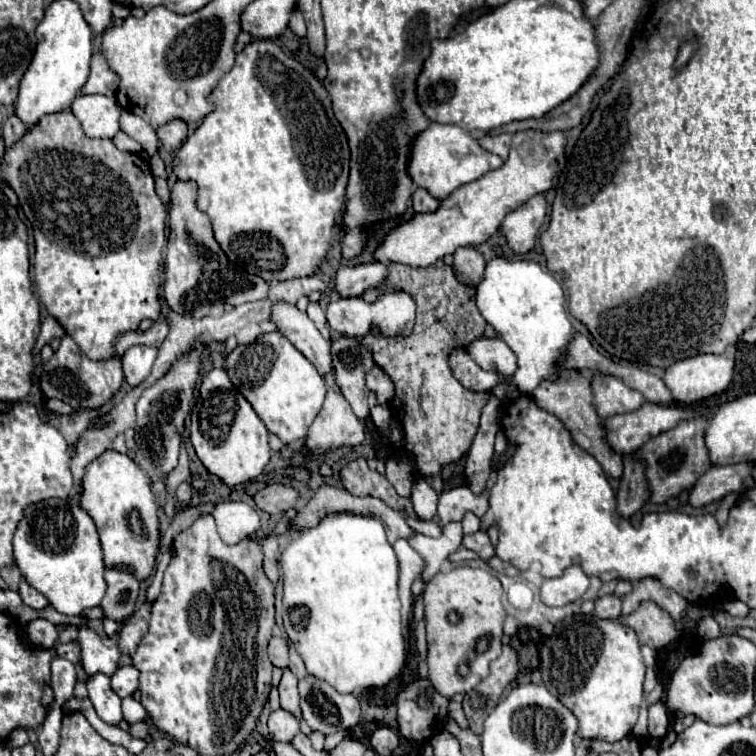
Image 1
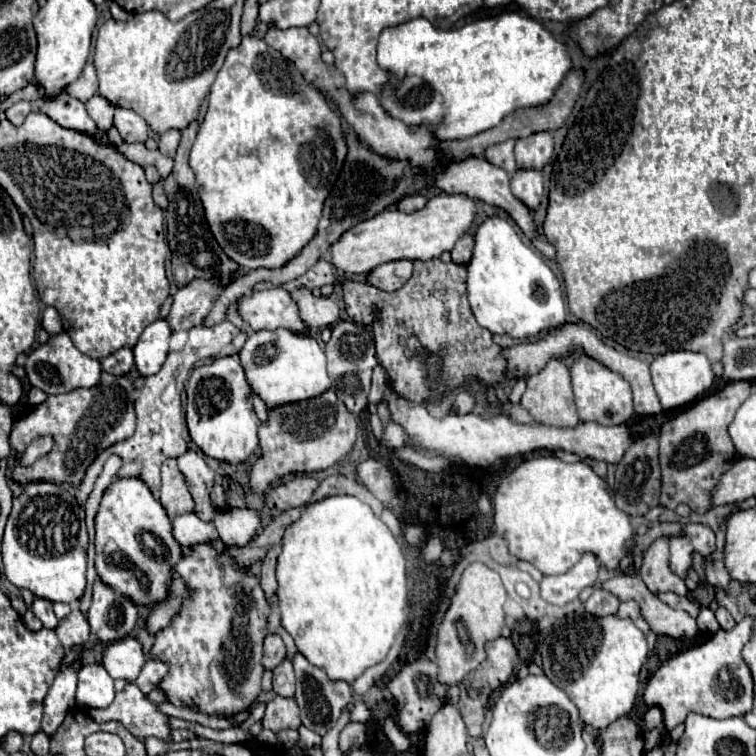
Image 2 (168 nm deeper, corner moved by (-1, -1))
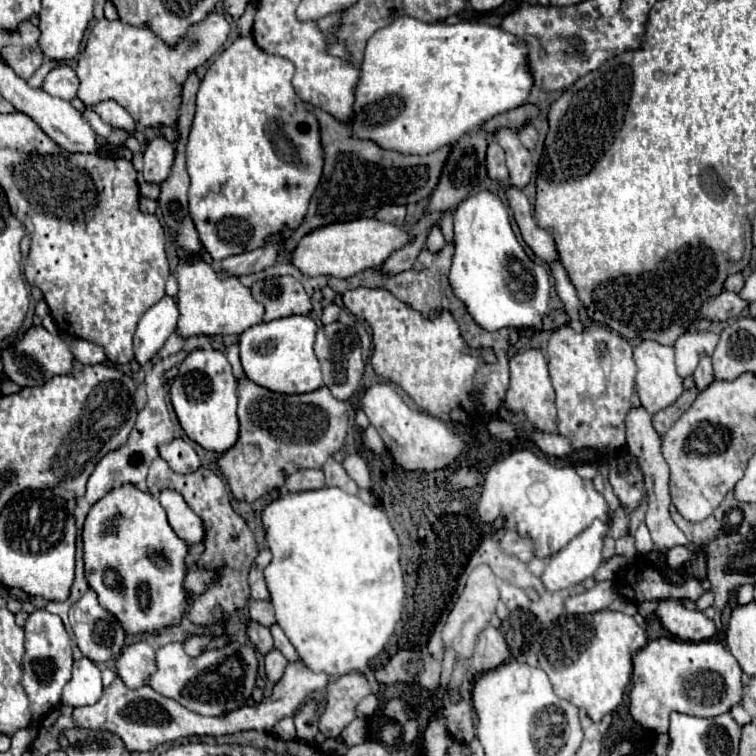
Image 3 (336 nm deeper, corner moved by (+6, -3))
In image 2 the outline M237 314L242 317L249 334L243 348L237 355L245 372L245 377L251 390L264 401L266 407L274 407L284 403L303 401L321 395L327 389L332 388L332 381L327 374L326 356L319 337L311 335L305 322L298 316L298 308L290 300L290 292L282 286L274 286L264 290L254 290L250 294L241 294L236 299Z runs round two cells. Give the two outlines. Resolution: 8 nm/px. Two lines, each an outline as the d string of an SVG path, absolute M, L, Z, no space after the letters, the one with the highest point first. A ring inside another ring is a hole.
M282 286L241 294L235 304L237 314L242 317L249 331L273 331L281 327L297 333L310 331L298 316L298 308L290 300L290 292Z
M285 329L249 331L247 340L237 355L245 372L245 377L251 390L264 401L266 407L274 407L284 403L303 401L321 395L327 389L332 388L332 381L327 374L326 356L324 348L319 337L311 335L313 331L297 333L295 331Z

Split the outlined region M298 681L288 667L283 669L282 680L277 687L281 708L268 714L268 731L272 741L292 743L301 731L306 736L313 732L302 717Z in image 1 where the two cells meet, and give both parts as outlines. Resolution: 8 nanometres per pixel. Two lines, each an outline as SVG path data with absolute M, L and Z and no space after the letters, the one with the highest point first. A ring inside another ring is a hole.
M286 667L283 669L282 680L278 685L279 690L279 700L281 708L286 711L290 712L293 716L299 720L299 725L301 731L306 736L309 736L312 733L312 728L308 726L306 720L302 717L301 707L300 707L300 691L298 691L298 681L294 674L290 672L289 668Z
M282 708L270 712L268 716L268 731L271 733L272 741L292 743L292 739L301 732L299 720Z

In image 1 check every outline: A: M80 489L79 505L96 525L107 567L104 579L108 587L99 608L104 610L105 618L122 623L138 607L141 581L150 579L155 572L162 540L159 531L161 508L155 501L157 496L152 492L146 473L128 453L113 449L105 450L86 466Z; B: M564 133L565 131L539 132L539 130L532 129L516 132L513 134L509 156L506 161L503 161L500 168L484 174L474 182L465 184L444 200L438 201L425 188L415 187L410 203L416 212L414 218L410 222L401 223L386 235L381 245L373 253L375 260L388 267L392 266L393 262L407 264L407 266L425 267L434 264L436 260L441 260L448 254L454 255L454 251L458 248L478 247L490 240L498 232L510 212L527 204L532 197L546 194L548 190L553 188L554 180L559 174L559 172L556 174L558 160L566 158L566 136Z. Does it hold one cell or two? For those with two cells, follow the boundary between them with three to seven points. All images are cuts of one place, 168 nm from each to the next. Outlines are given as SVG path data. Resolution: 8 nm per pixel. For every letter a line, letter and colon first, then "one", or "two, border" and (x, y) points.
A: two, border (107, 568), (126, 567), (141, 580)
B: two, border (440, 201), (434, 211), (416, 213)

